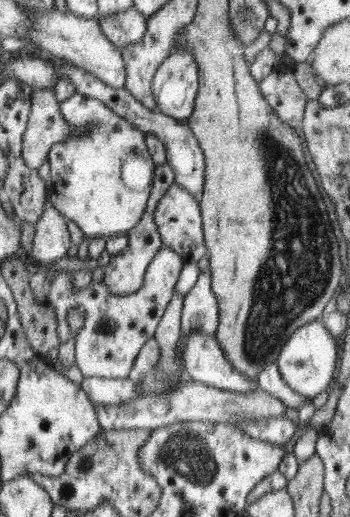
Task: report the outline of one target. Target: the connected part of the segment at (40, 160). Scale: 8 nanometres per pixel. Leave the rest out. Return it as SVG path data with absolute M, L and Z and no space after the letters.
M33 87L28 125L22 140L22 157L32 169L47 162L52 147L69 140L77 129L65 120L54 94L53 88Z

